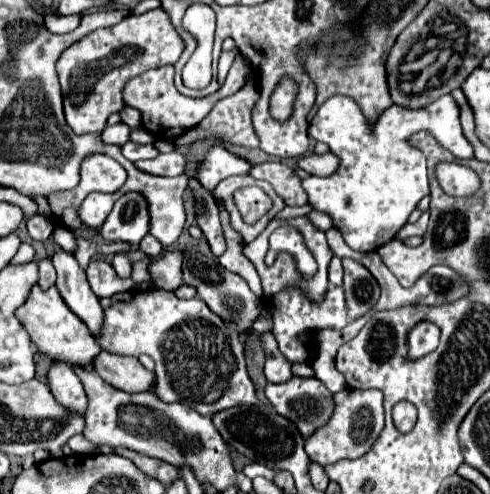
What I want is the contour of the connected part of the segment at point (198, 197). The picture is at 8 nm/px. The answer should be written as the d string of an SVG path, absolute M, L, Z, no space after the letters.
M190 181L188 187L194 193L194 201L204 207L202 213L196 213L196 223L202 229L204 237L208 239L212 253L216 257L220 257L228 245L224 241L224 229L220 229L220 211L218 211L218 205L216 205L214 197L208 197L212 193L208 189L204 189L198 181Z

